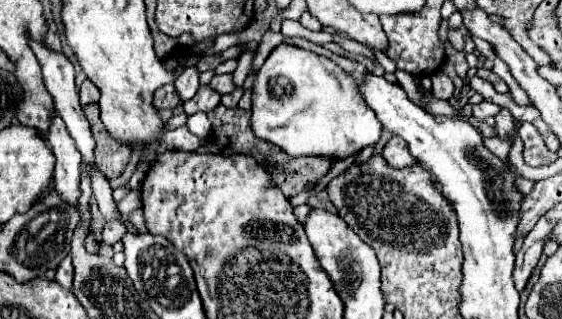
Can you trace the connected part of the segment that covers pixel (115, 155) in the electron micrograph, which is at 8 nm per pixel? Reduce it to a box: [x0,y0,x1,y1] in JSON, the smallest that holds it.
[83,104,131,178]

